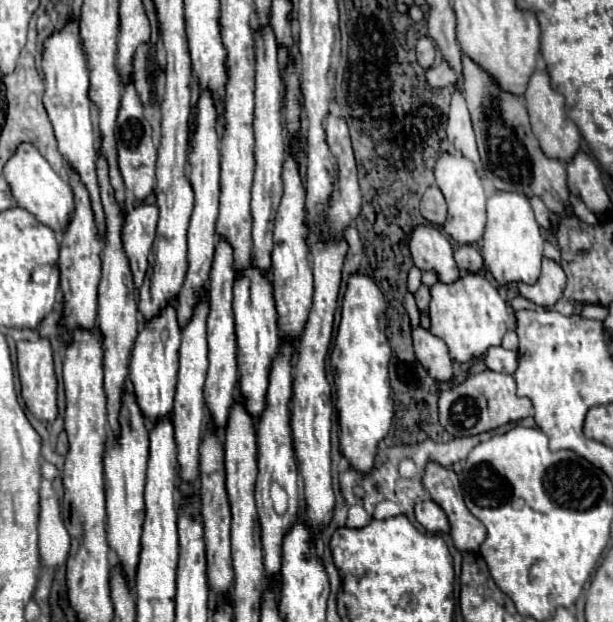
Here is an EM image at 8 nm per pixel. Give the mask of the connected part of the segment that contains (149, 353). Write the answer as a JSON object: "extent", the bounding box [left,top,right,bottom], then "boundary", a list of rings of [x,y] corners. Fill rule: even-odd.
{"extent":[129,307,181,421],"boundary":[[[165,307],[157,319],[151,319],[141,327],[131,365],[129,365],[129,381],[135,391],[135,401],[143,415],[151,421],[163,419],[163,415],[171,415],[175,385],[177,385],[177,369],[179,369],[179,339],[181,329],[175,317],[175,307]]]}

